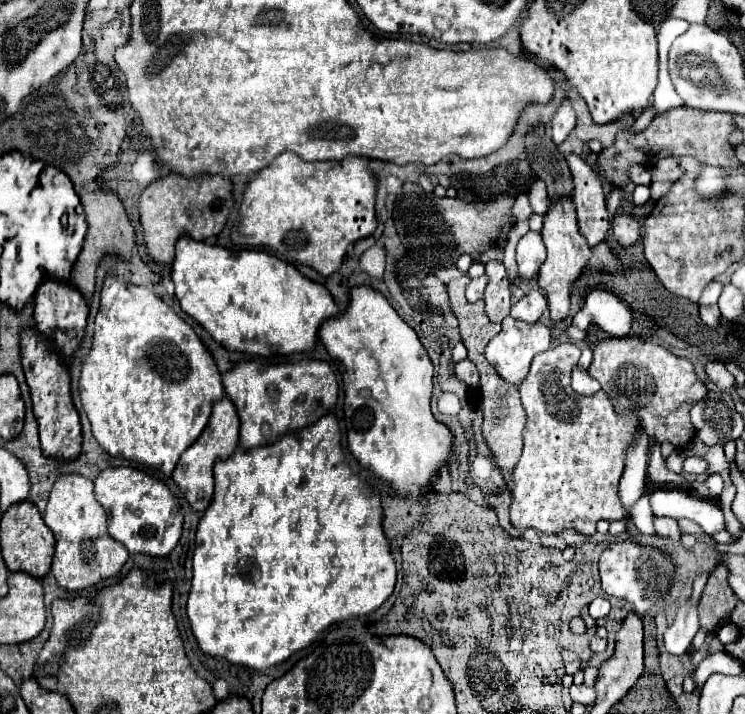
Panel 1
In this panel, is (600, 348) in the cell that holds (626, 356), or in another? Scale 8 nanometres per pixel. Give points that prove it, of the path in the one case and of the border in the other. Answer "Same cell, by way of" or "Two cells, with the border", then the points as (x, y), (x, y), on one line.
Same cell, by way of (614, 349)

